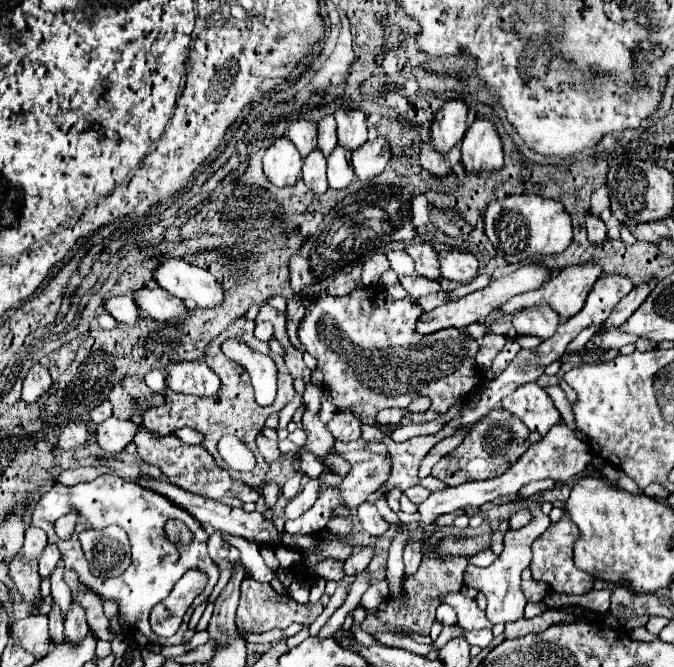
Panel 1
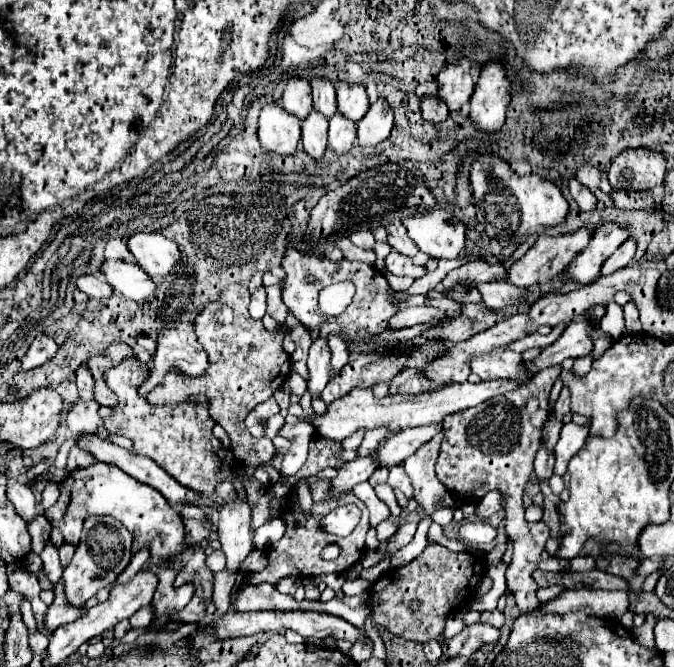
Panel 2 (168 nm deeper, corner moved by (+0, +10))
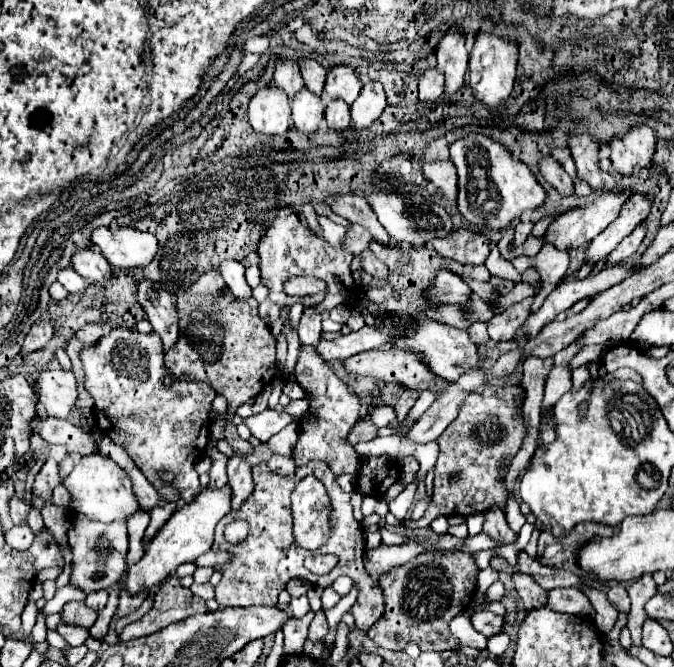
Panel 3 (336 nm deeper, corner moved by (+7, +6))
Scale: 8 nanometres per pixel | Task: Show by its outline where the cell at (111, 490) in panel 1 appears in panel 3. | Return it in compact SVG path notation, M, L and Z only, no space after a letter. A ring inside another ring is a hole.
M89 454L81 456L81 460L75 464L73 472L63 480L67 490L73 496L73 512L87 514L89 518L111 522L111 520L127 520L133 512L141 510L133 492L131 492L131 480L125 476L125 472L111 462L109 458L103 458L101 454Z

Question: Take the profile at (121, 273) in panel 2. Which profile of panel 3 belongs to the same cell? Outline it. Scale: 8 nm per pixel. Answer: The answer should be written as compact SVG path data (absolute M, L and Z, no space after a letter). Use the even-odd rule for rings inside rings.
M79 250L71 256L71 268L89 282L107 282L111 278L111 266L97 250Z

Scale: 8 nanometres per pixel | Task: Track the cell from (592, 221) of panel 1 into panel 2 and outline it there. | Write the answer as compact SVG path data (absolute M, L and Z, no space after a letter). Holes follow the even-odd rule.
M572 178L570 180L570 194L572 194L572 198L578 202L578 206L582 208L582 210L594 210L596 208L596 204L598 204L598 200L596 200L596 196L588 190L588 188L584 188L576 178Z

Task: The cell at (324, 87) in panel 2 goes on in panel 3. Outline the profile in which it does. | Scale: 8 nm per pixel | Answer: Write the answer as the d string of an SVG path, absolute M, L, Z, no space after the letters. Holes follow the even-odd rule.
M305 56L299 58L299 66L301 66L301 74L303 74L303 80L305 80L305 86L311 92L315 92L317 96L321 96L323 86L325 86L325 74L327 74L327 70L317 60L305 58Z

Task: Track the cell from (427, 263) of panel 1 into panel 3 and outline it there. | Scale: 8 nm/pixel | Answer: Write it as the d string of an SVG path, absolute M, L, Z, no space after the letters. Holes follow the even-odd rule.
M351 192L349 194L333 194L333 196L325 198L325 202L329 204L329 208L335 214L347 218L349 222L361 224L363 228L367 228L371 232L371 236L375 240L379 240L381 244L389 244L387 232L383 230L383 226L379 224L377 216L373 214L373 210L369 208L369 204L361 196L351 194Z

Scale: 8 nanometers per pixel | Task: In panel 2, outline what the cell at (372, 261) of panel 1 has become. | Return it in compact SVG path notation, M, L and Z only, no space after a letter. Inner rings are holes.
M360 230L360 232L354 232L354 234L350 236L350 242L352 242L352 244L356 244L358 248L372 250L372 248L374 248L374 244L376 244L376 238L374 238L374 236L372 236L372 232L368 232L368 230Z

